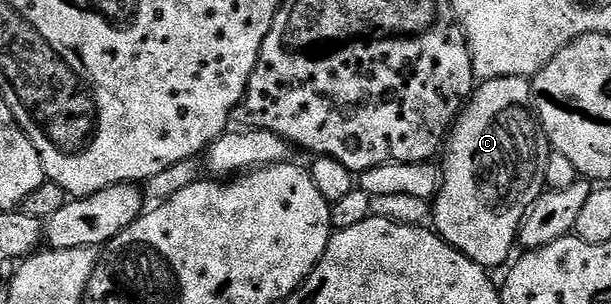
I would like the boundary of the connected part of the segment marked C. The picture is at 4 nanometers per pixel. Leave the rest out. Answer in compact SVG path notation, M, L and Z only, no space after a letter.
M521 77L482 80L472 91L445 143L439 192L429 211L430 218L435 218L435 234L477 265L488 269L502 268L512 258L511 250L516 250L519 226L523 224L527 210L545 190L548 154L545 136L533 114L530 82Z

